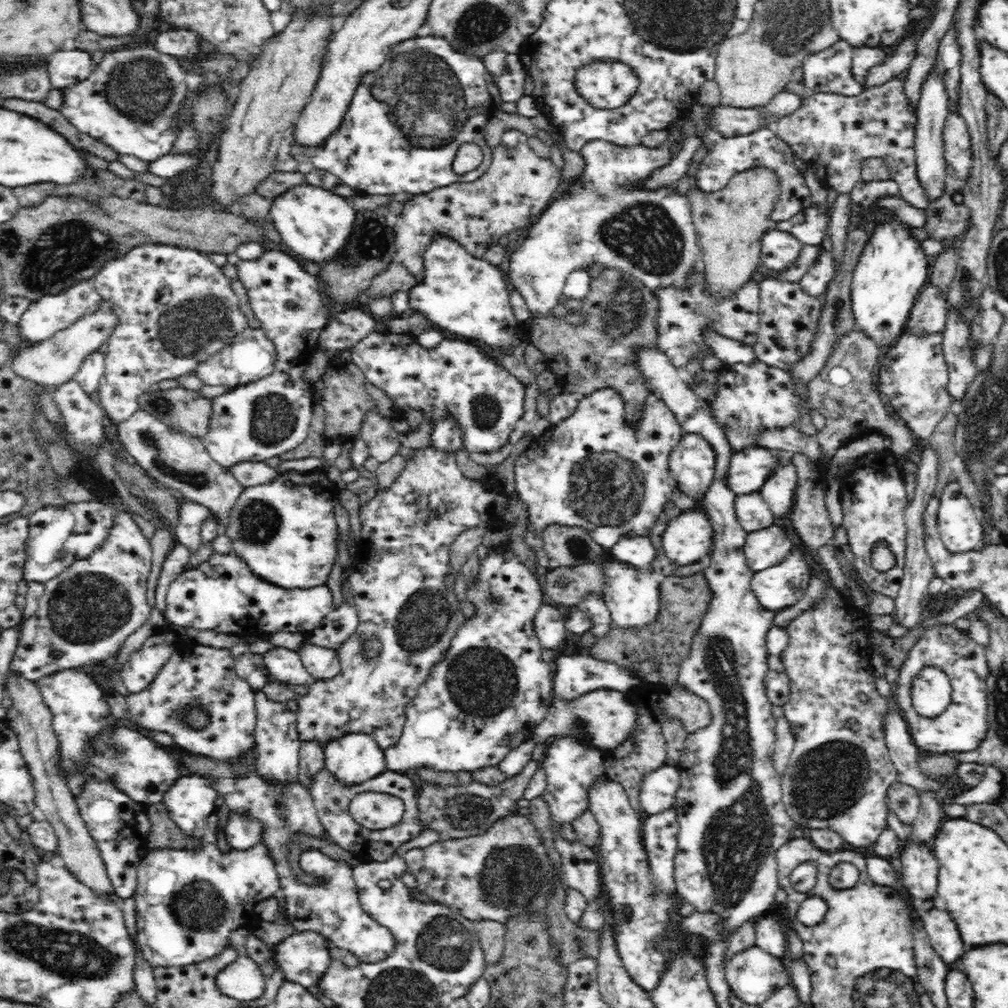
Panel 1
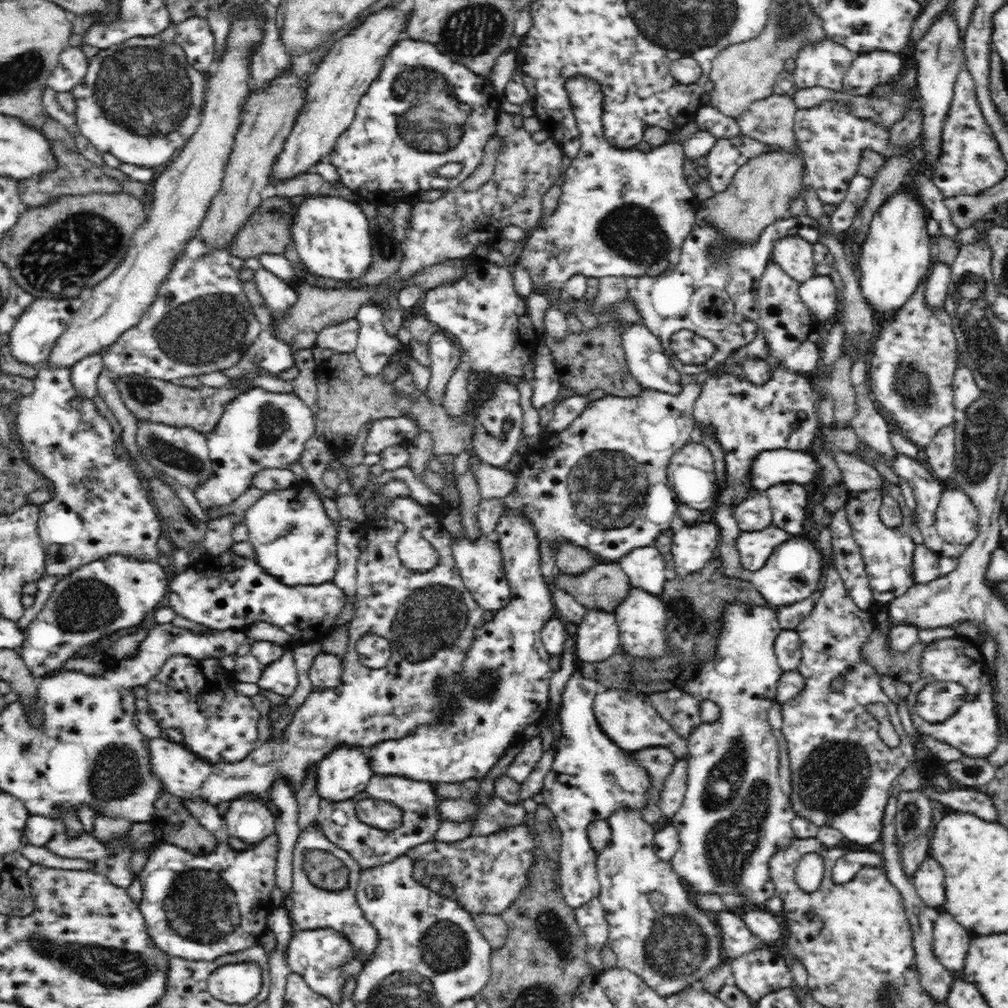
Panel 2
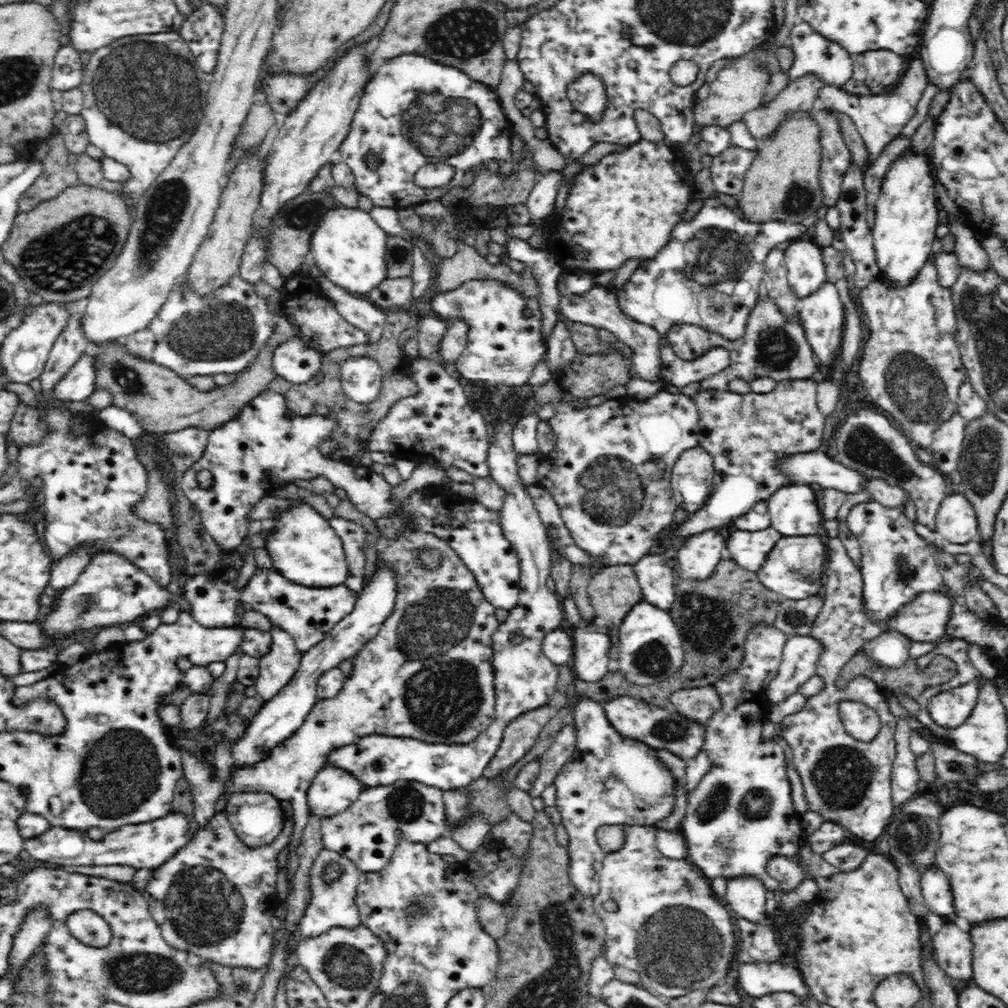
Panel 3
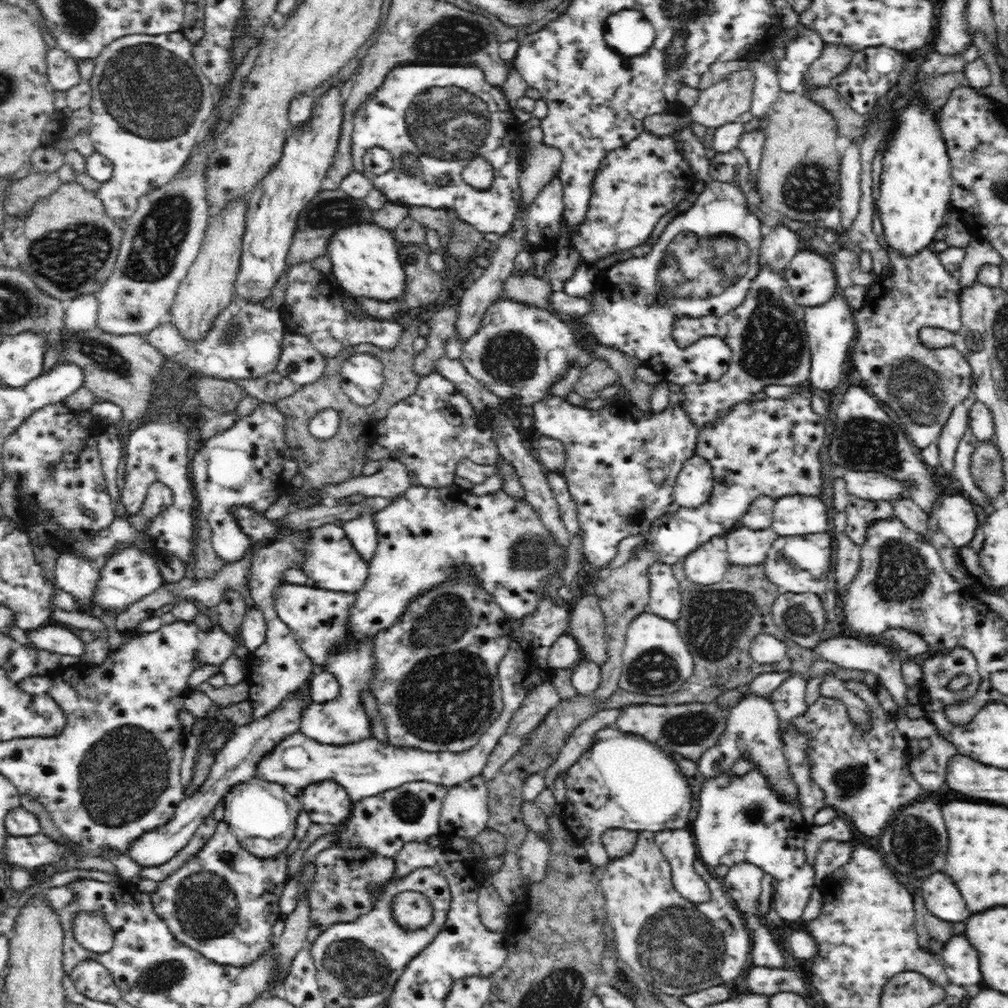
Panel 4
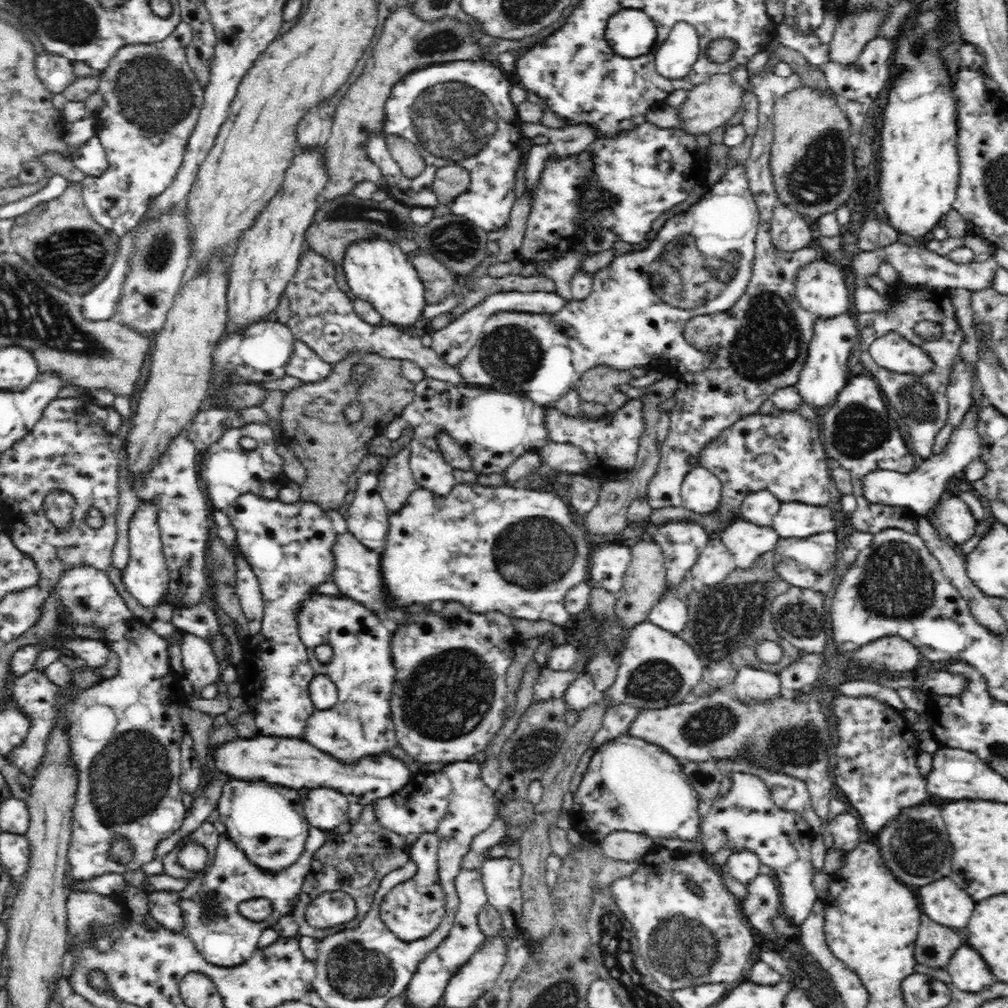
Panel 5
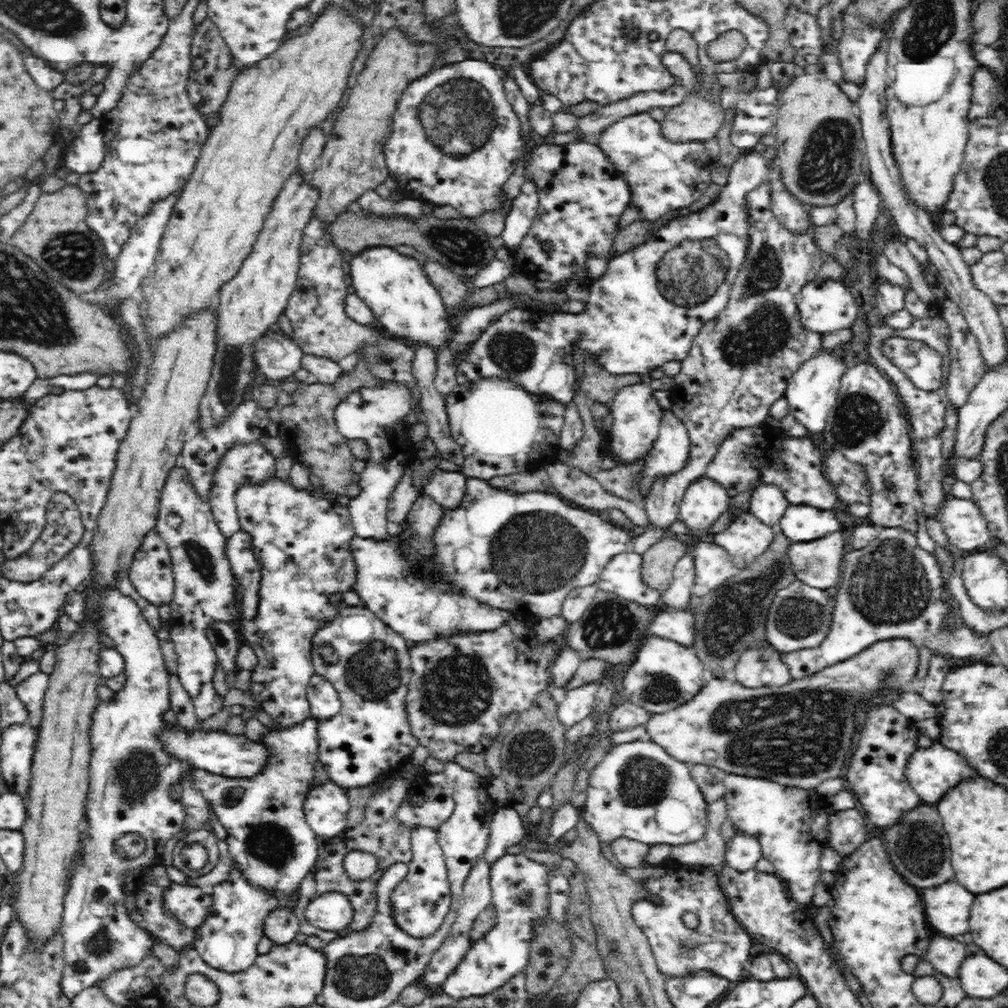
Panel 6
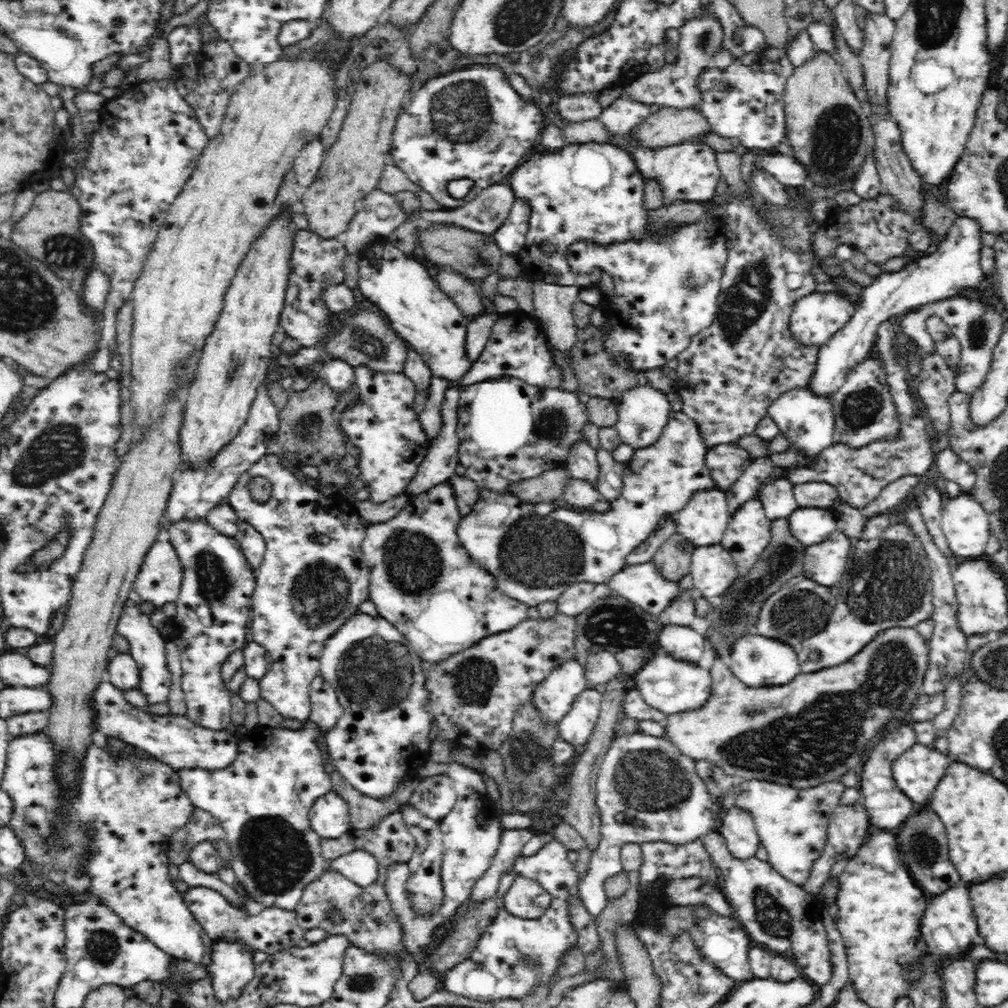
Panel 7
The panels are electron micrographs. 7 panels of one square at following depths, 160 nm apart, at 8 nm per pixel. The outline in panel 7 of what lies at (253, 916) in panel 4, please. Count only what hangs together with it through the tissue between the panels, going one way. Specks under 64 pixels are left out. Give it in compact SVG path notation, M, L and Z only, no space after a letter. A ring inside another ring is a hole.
M213 942L213 957L209 965L212 992L220 1006L240 999L253 981L256 966L253 953L239 942Z

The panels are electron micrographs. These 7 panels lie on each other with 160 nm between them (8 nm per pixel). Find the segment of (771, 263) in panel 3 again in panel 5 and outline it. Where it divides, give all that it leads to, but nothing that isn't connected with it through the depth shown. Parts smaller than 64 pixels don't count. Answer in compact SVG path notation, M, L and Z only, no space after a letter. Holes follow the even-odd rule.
M786 203L773 208L771 234L774 245L779 250L794 251L815 244L812 226L806 216L790 208Z

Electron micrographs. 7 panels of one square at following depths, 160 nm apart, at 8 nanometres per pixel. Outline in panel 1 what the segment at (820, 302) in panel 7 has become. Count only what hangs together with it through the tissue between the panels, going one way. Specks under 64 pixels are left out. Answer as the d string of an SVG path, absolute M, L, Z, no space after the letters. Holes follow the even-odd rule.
M769 230L761 243L763 272L784 273L797 265L805 245L792 234Z

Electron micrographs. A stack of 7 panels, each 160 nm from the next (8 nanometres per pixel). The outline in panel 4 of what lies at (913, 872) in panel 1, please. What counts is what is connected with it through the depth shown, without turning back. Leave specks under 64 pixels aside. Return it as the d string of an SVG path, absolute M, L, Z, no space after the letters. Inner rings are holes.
M934 874L924 886L922 886L922 896L924 902L930 910L940 920L946 922L965 922L966 918L972 914L958 890L958 886L952 884L952 880L944 874Z

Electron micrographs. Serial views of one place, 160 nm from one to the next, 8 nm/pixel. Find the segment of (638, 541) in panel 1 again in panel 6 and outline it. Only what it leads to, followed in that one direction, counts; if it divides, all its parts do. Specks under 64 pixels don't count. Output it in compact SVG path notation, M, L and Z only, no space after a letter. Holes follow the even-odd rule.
M657 609L657 614L658 616L654 618L650 626L651 634L664 640L678 642L680 646L686 646L686 648L694 648L696 630L694 630L692 614L682 612L682 610L663 609Z

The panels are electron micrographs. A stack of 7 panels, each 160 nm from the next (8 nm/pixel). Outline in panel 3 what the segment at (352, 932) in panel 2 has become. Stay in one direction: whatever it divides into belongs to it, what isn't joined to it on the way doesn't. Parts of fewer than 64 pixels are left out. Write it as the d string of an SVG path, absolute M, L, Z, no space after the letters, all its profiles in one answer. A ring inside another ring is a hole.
M326 850L318 856L313 865L312 890L310 890L310 904L304 912L304 918L300 922L300 936L302 938L314 938L324 934L327 930L336 927L354 928L361 923L360 909L356 904L357 886L361 871L348 858L342 857L337 853ZM329 867L340 867L341 873L335 879L326 879L324 874Z

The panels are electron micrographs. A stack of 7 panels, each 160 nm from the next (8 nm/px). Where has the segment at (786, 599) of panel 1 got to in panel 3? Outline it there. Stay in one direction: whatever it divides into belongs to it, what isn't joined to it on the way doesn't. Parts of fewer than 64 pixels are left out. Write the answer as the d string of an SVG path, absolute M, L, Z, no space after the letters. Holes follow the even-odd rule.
M820 535L780 537L758 570L758 579L780 598L803 599L816 595L822 586L822 573L827 564L826 545Z

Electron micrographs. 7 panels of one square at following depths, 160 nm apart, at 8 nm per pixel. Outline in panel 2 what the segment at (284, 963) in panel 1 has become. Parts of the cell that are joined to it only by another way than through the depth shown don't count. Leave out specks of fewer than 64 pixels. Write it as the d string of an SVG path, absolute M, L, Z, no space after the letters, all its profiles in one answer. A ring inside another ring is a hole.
M334 929L305 930L293 936L288 945L287 963L291 972L304 977L315 993L334 1005L342 1005L348 998L346 984L352 978L358 978L369 962L369 954L358 954L353 942L345 934Z

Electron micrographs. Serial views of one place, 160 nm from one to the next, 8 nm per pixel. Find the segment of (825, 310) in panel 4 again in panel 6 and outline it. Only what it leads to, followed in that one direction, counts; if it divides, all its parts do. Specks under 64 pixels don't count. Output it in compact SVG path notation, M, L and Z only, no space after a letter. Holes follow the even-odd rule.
M851 329L839 330L837 333L822 336L821 352L812 360L806 362L786 385L787 388L783 397L787 402L787 414L797 420L800 426L807 430L808 434L814 434L813 440L817 437L822 439L831 417L831 411L837 402L840 378L855 360L854 352L848 352L844 358L835 358L831 354L831 350L838 343L843 343L848 339L852 339Z

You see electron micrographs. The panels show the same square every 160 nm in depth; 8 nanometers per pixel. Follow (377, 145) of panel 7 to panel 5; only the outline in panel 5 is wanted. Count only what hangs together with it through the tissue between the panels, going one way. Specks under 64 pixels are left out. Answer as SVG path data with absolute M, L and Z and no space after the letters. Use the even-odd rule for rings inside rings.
M398 8L384 23L384 30L375 46L371 46L362 74L349 86L346 96L336 107L334 122L327 147L321 156L323 168L327 174L326 188L320 193L323 201L334 201L354 190L360 182L372 182L378 189L387 191L386 179L380 166L370 159L368 142L374 134L382 133L386 124L386 102L389 101L394 85L410 72L422 70L430 64L452 62L452 60L478 60L479 46L472 42L471 26L442 18L440 22L422 22L407 8Z

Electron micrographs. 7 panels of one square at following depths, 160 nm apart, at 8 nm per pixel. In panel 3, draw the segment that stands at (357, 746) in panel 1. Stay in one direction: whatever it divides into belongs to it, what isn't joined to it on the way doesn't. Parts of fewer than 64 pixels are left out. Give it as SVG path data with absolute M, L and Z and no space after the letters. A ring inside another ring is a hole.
M334 767L320 769L306 792L309 816L334 818L358 800L364 789L350 774Z

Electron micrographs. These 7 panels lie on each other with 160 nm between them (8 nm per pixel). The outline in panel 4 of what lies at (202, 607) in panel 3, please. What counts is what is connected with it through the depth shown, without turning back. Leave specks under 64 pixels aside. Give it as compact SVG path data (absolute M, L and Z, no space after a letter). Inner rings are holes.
M287 583L278 590L277 613L284 621L292 634L296 637L301 649L312 659L319 671L333 674L339 682L339 693L333 701L328 701L323 706L317 706L314 702L303 710L300 733L307 738L317 741L322 745L344 747L356 745L358 742L369 740L372 737L372 724L366 715L362 698L368 694L374 694L374 680L378 663L374 655L374 636L366 635L362 638L350 638L349 620L353 613L357 593L338 593L333 590L321 589L316 586L310 587L302 584Z

